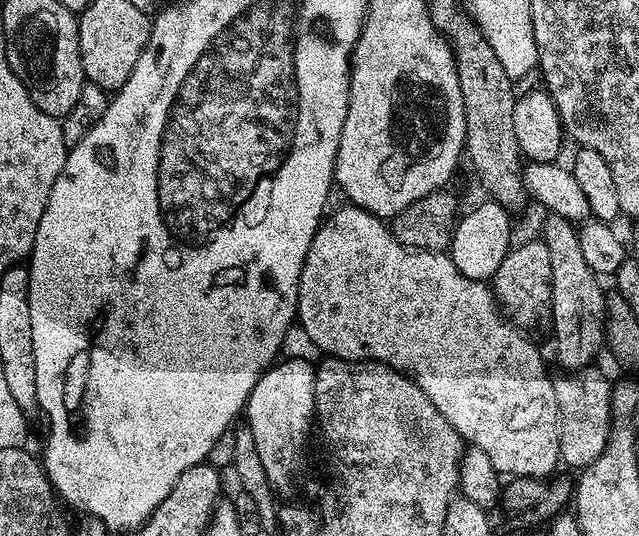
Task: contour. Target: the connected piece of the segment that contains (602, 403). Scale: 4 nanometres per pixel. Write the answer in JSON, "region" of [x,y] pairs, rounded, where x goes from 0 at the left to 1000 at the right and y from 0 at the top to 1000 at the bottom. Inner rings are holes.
{"region":[[[931,688],[881,694],[876,696],[876,705],[867,707],[875,756],[875,853],[883,871],[911,873],[928,866],[928,858],[934,858],[941,843],[947,843],[947,828],[953,821],[959,713]]]}

